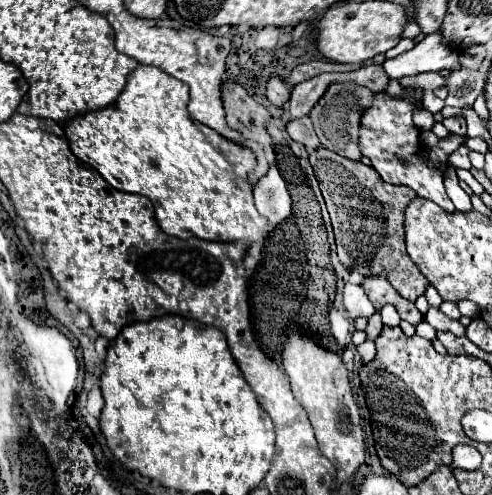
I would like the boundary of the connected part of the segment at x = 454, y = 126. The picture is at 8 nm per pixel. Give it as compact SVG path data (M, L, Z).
M449 117L449 119L443 119L443 125L445 125L447 131L453 133L453 135L466 135L467 124L463 117Z

